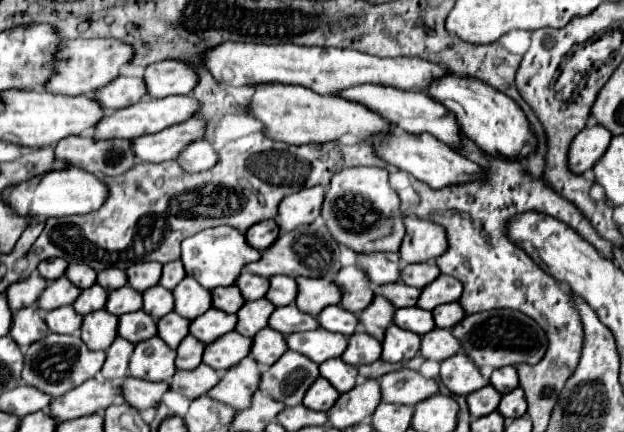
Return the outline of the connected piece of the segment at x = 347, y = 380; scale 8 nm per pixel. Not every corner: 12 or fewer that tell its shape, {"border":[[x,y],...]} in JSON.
{"border":[[341,358],[319,366],[337,392],[355,386],[357,368]]}

